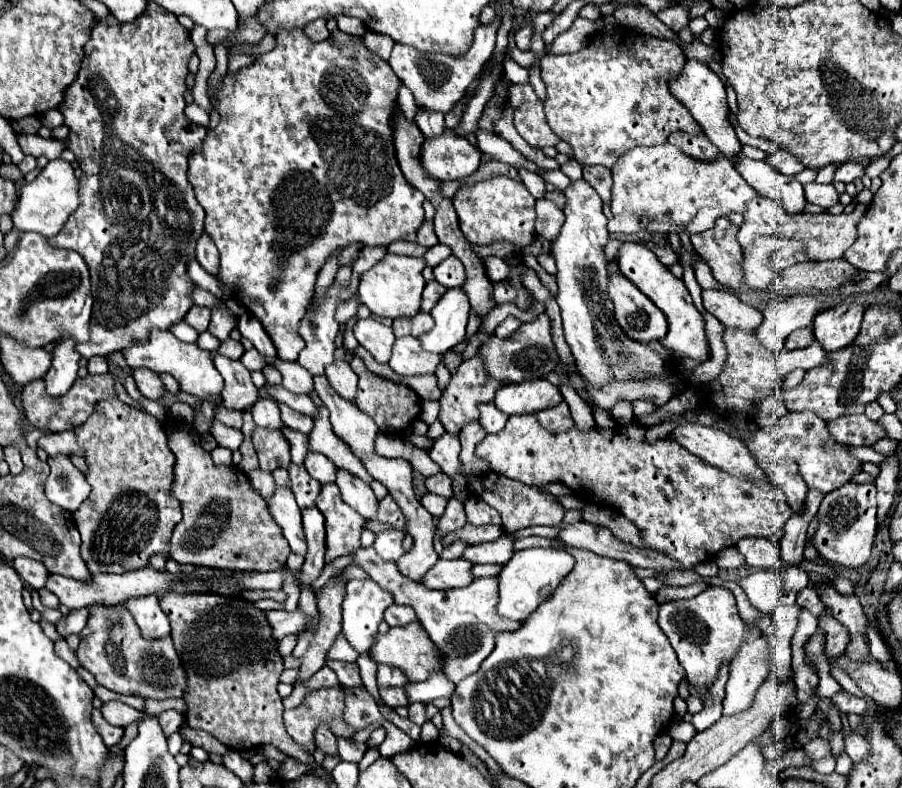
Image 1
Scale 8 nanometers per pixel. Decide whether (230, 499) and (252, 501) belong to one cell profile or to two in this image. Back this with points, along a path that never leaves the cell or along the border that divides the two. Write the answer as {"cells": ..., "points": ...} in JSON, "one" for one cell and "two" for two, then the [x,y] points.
{"cells":"one","points":[[241,497]]}

